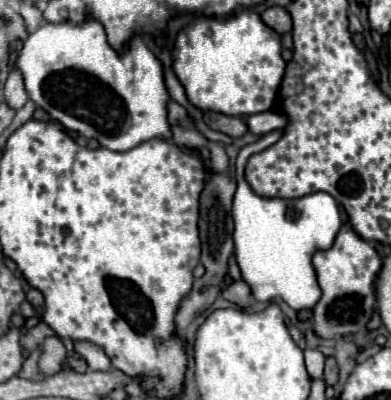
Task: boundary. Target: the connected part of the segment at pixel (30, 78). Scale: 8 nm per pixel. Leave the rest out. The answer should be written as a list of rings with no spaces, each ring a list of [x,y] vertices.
[[[87,18],[83,24],[47,22],[31,32],[23,42],[23,48],[17,56],[17,68],[23,76],[29,98],[39,108],[43,108],[63,128],[73,130],[85,138],[95,138],[107,150],[125,152],[151,138],[171,138],[167,120],[167,102],[171,96],[165,86],[163,66],[139,36],[135,36],[119,54],[109,46],[103,26],[93,18]]]

